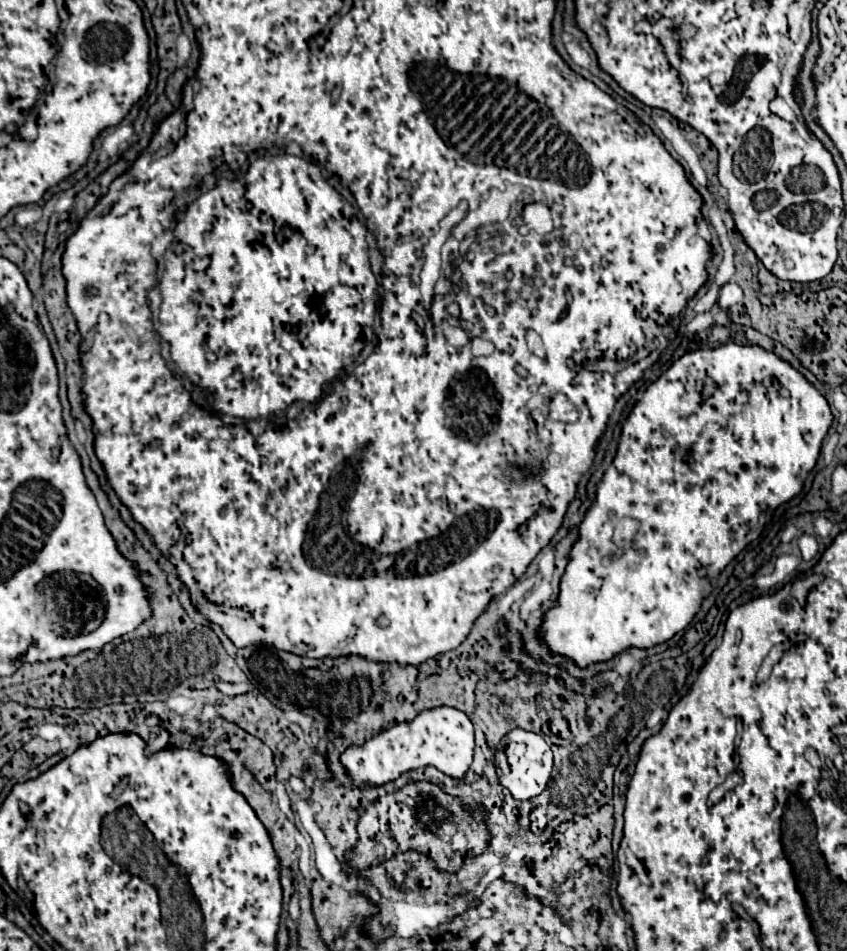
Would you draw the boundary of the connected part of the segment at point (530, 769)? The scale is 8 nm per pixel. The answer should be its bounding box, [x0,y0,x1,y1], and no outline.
[498,729,552,801]

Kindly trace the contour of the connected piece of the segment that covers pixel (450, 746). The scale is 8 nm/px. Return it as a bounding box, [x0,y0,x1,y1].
[340,707,474,789]

